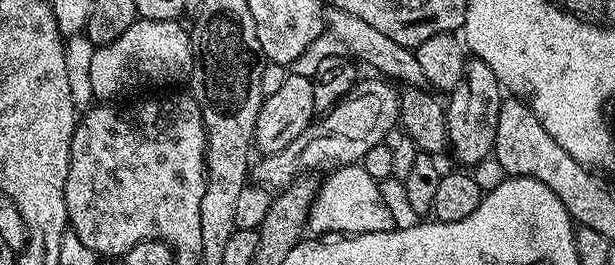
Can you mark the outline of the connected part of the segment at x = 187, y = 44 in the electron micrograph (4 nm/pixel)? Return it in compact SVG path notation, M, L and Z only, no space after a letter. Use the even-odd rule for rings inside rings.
M138 19L115 38L115 42L94 47L91 58L91 90L97 102L113 102L116 96L140 88L161 88L190 75L193 67L193 41L188 27L177 20Z

